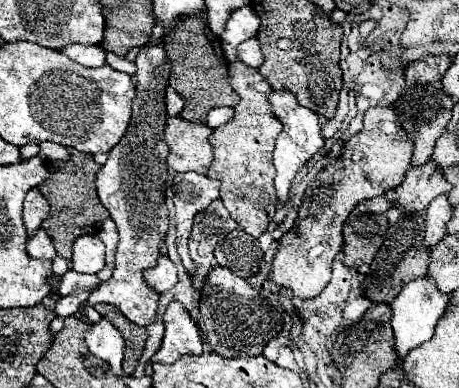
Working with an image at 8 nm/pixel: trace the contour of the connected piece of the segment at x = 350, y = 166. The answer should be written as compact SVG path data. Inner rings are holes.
M376 106L366 110L364 128L356 136L346 142L342 156L322 170L326 190L330 190L330 198L326 210L318 214L318 218L306 218L306 226L302 230L292 230L290 240L284 240L274 256L274 268L270 272L270 280L278 286L290 288L298 298L314 298L332 276L332 262L336 254L342 250L342 226L348 214L364 200L382 196L390 188L398 188L410 168L412 158L412 142L398 122L396 112L390 106Z

